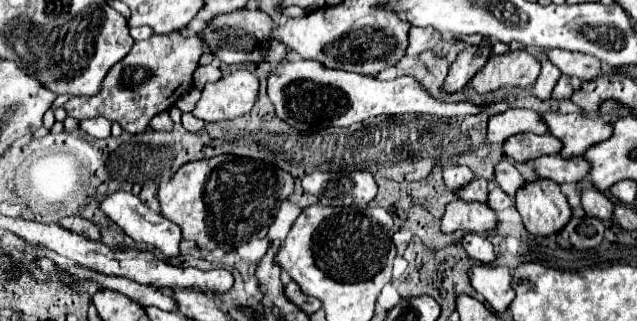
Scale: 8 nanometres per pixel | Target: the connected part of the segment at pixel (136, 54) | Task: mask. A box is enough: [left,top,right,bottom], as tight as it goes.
[65,31,205,133]

